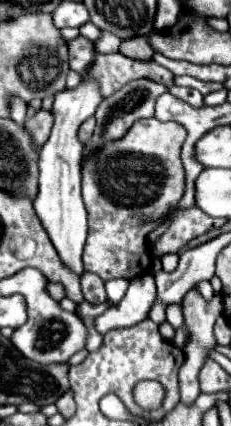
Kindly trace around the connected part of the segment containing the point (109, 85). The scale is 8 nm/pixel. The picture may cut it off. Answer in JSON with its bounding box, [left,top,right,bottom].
[89,54,173,98]

